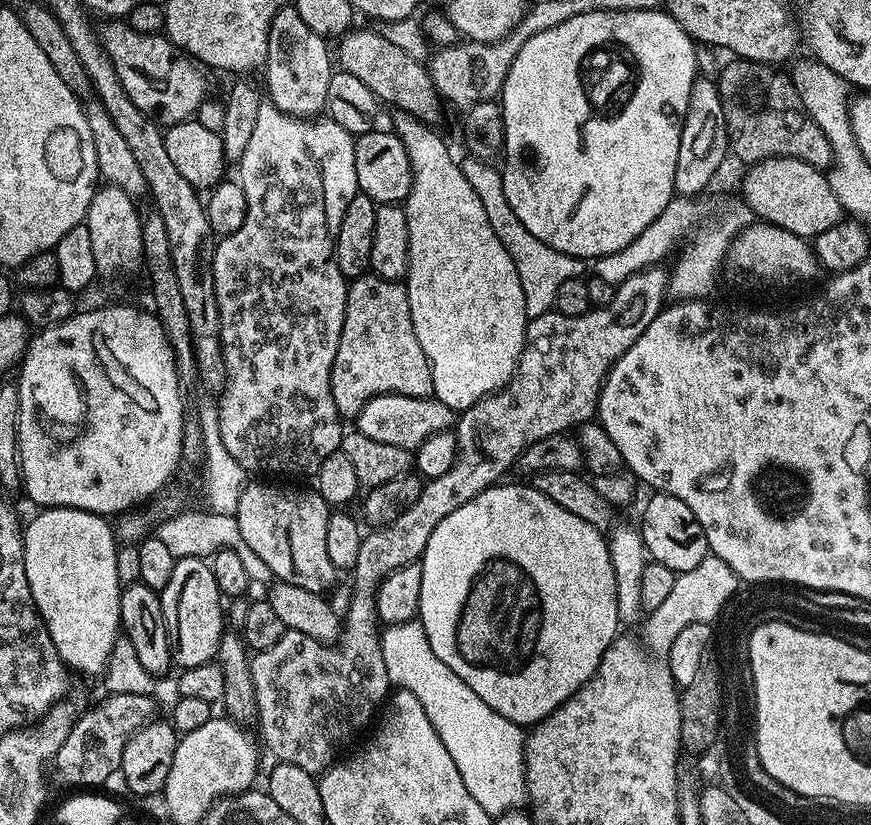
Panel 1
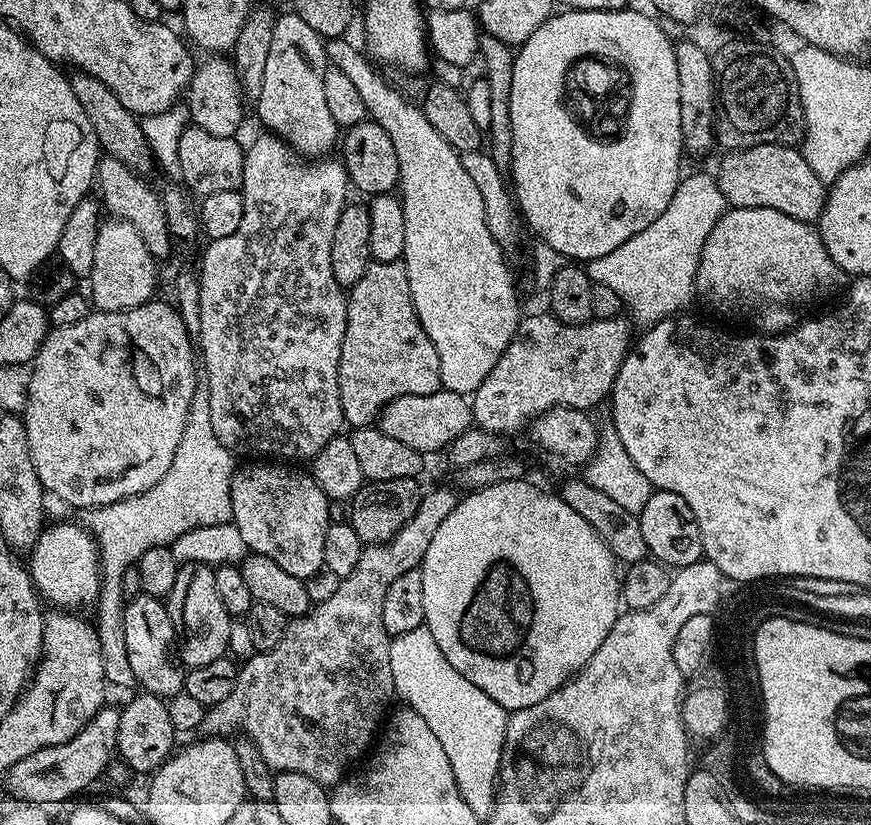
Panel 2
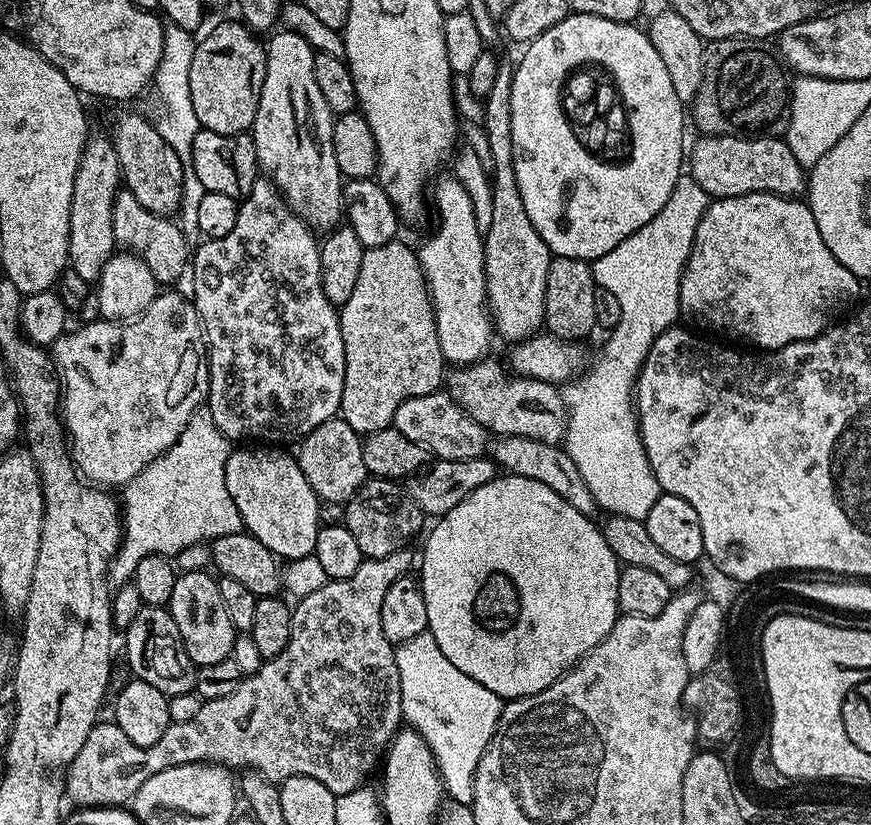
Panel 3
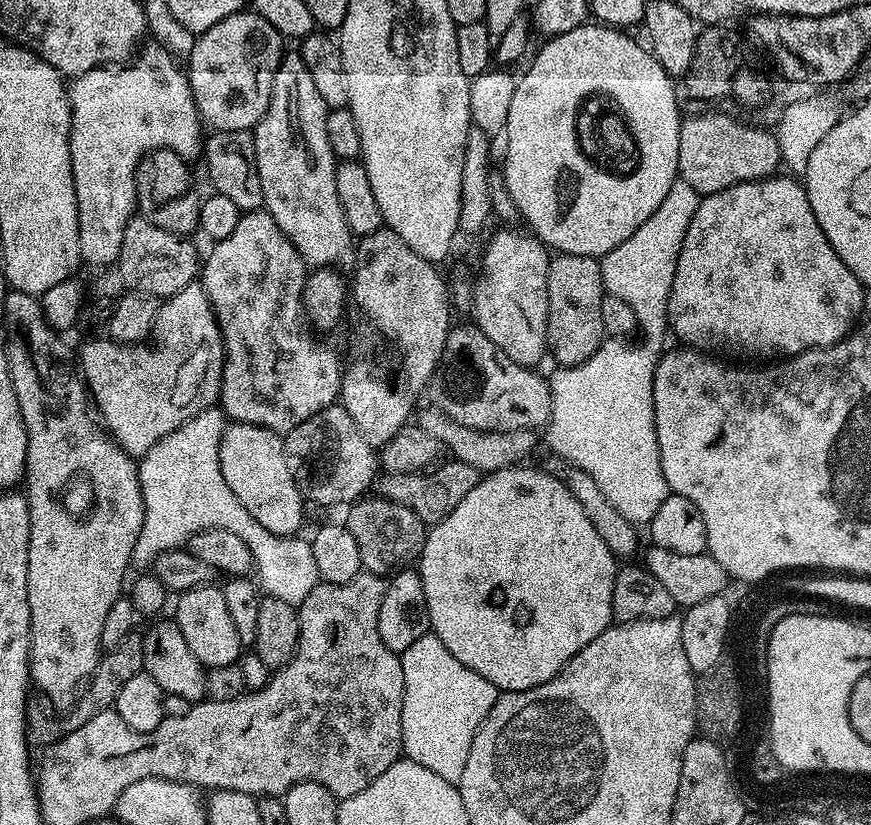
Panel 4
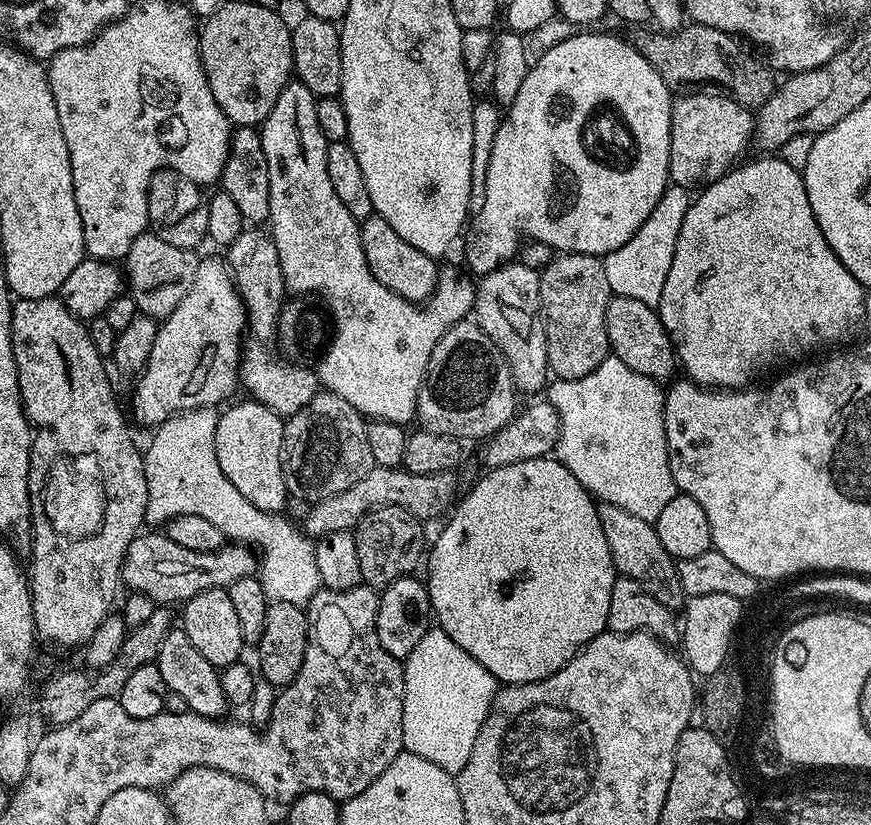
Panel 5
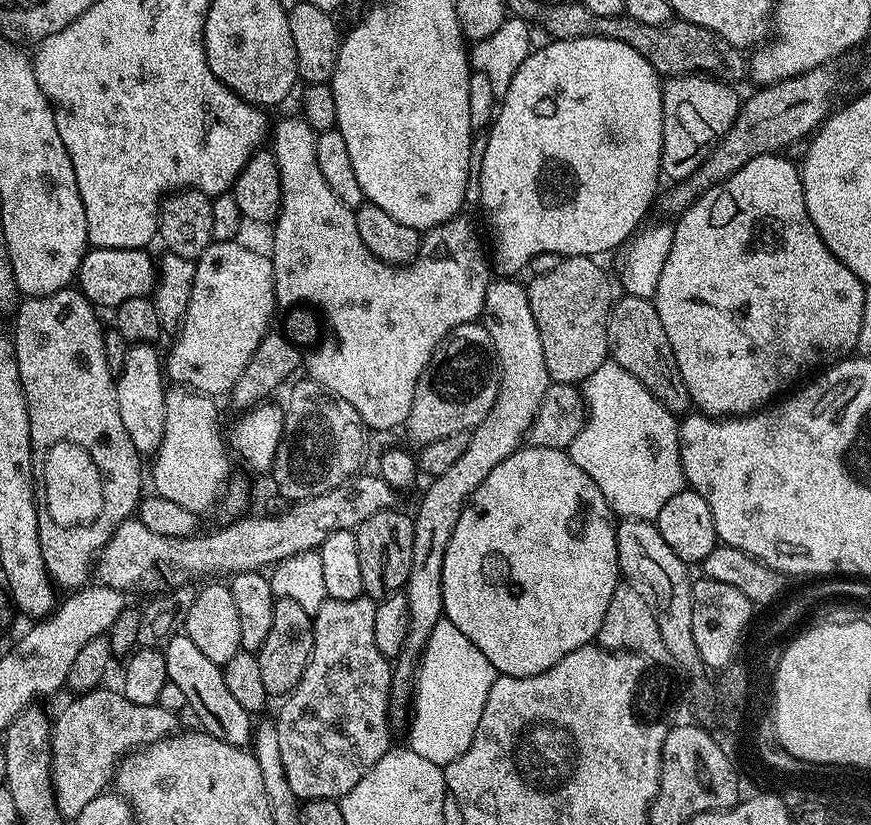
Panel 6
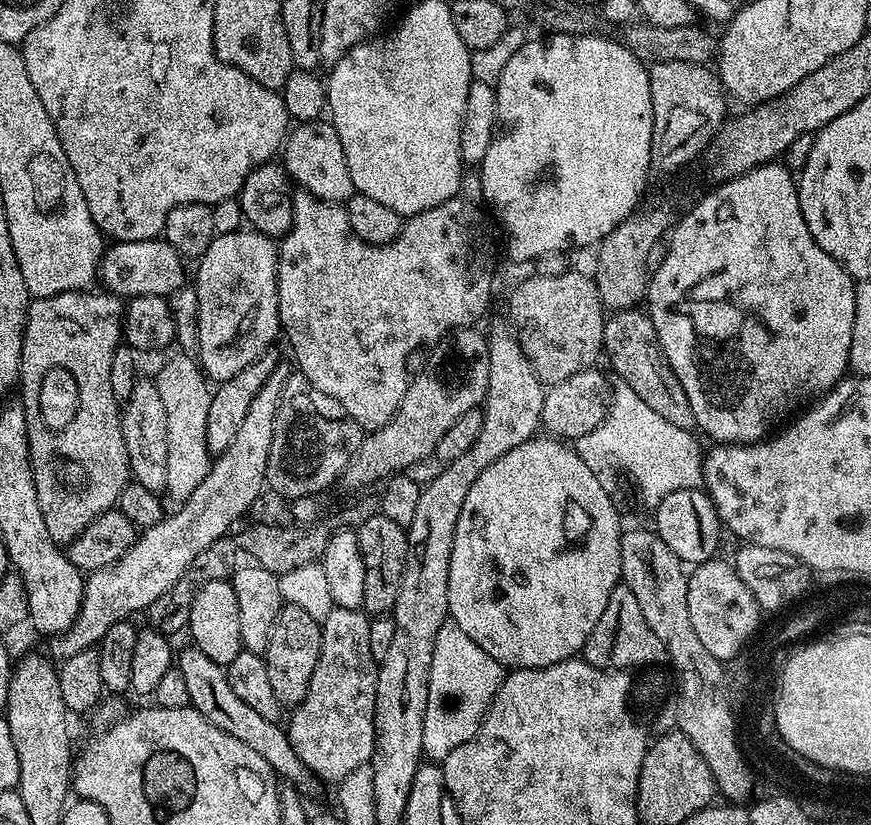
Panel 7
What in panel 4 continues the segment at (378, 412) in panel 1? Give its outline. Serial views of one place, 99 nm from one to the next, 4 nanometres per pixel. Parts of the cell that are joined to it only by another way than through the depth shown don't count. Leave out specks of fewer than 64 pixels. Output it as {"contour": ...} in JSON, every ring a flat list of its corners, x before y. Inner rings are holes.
{"contour":[[434,406,427,407,419,409,418,423,420,428,426,430,426,434,438,438,438,442,442,442,445,449,450,453,451,459,466,462,466,466,474,466,482,474,496,472,500,468,523,465,527,461,524,459,531,454,532,447,536,444,537,433,533,429,483,432,454,422,454,418,450,418,445,412]]}

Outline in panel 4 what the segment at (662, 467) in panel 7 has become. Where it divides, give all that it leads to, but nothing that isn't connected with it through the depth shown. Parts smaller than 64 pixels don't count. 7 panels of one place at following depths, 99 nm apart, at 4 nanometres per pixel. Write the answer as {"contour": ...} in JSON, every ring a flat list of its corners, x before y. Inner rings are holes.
{"contour":[[661,328,646,329,644,332,644,341,641,344,631,344,633,341,628,338,605,339,595,354,590,358,586,358,586,362,582,362,573,368,553,367,552,376,549,375,547,377,550,402,552,403,552,413,546,425,549,446,561,456,561,461,572,464,575,468,586,470,586,474,590,474,590,478,594,478,598,490,602,490,602,494,606,494,610,506,614,506,614,510,618,510,618,514,622,514,631,524,637,526,643,526,643,524,644,526,651,525,654,514,658,514,658,506,662,506,662,502,670,495,668,483,666,482,666,474,662,474,662,458,658,454,658,434,654,426,654,390,652,389,656,362,662,352,660,343,664,340,665,329]]}

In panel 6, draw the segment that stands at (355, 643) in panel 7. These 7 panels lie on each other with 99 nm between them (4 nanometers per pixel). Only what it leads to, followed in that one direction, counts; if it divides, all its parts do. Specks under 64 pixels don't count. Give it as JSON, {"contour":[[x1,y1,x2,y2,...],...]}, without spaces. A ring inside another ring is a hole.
{"contour":[[366,595,359,596,353,600,327,599,324,605,314,613,312,657,296,689,288,693,286,699,281,703,285,704,280,708,280,716,277,715,275,717,286,778,289,780,290,787,300,802,309,800,339,801,340,797,350,794,350,790,354,790,355,784,362,779,362,774,366,774,366,770,370,770,370,766,374,766,374,762,378,762,378,758,382,758,382,754,386,754,389,748,393,747,392,731,394,731,394,728,388,719,388,700,392,696,393,665,390,663,389,657,384,656,382,650,378,650,378,642,374,642,374,614,376,613,376,606,377,601]]}

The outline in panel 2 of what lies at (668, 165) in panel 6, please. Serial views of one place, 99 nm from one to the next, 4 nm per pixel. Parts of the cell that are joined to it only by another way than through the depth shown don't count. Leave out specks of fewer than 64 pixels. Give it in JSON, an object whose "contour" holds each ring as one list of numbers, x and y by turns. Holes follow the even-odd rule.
{"contour":[[763,144,753,148,738,148,727,153,728,156,720,164,720,169,715,169,716,184,722,190,725,201,734,208,773,208,782,210,782,214,790,214,799,220,809,222,819,221,824,209,824,197,826,186,810,170,810,162,806,162,803,151,799,147,790,144]]}

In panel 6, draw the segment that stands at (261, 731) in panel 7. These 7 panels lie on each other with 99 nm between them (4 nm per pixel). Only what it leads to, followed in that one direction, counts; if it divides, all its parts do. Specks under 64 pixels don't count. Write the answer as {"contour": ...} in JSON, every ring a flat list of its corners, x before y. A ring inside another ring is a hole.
{"contour":[[187,634,175,636,170,643,164,645,162,651,166,658,168,678,174,682,174,686,180,687,186,694,190,712,200,719,199,727,227,744,251,745,253,743,253,713,238,706,234,694,230,694,230,689,226,687,223,667,210,662,210,658,206,658,206,654,202,654,202,650,198,650,198,646,190,642]]}

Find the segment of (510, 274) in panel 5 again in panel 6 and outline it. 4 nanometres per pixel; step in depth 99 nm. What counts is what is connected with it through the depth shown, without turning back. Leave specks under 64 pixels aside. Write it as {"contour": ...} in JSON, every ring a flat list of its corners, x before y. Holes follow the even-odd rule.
{"contour":[[496,278,491,281,486,290,486,302,484,303,484,311,482,313,482,323,484,329,490,334,490,342,492,348,496,352,496,363,500,366,500,389,498,390,498,398,494,402,494,406,490,410,490,414,486,414,486,418,482,418,482,422,477,428,472,429,468,441,466,442,466,450,462,450,461,456,454,461,454,463,445,471,443,474,431,477,428,489,424,492,424,497,420,500,420,505,417,506,416,512,414,511,414,519,412,525,414,526,414,542,412,543,412,557,410,558,410,578,408,583,404,585,402,591,404,597,408,600,410,606,410,626,408,627,408,633,406,634,406,640,404,642,404,651,402,655,395,661,392,669,392,696,388,700,388,719,393,725,399,726,400,723,407,721,410,716,410,705,413,703,413,691,414,691,414,661,423,653,426,642,430,638,430,630,434,630,434,626,444,616,444,603,442,602,442,566,444,565,444,559,446,558,446,546,450,546,450,534,454,534,454,526,458,526,458,518,462,514,462,510,467,505,468,501,471,500,474,490,478,490,478,486,482,486,482,478,486,478,486,474,490,474,490,470,494,470,494,466,498,466,498,462,502,462,506,458,510,458,510,454,514,454,521,448,525,443,527,434,532,428,534,418,538,414,538,410,542,406,544,401,544,395,548,389,550,383,548,378,548,371,546,370,546,354,542,354,542,338,538,334,538,326,534,322,534,314,530,310,530,298,528,297,528,289,523,283,519,284,519,279,516,278]]}

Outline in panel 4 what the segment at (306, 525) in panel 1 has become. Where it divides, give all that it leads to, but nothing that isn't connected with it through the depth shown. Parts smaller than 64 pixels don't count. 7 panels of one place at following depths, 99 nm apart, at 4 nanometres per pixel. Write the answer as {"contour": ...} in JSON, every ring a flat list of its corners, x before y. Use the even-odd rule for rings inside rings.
{"contour":[[229,423,218,446,218,462,226,486,234,490,234,498,250,510,250,515,262,522,270,534,294,536,301,530,306,501,290,474,284,449,285,437,279,432,253,424]]}

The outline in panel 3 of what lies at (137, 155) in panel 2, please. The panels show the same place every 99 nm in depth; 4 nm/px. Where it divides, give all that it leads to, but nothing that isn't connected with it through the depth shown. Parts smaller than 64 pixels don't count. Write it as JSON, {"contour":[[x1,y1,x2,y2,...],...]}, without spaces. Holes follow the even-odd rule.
{"contour":[[124,112,110,131,110,139,118,154,122,184,126,191,134,194,134,198,138,198,139,204,146,206,150,214,175,217,182,202,182,163,173,147,158,134,153,121,136,112]]}

